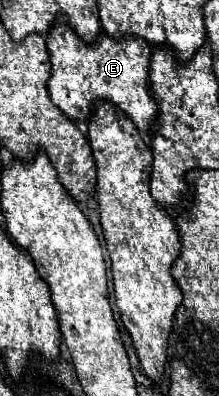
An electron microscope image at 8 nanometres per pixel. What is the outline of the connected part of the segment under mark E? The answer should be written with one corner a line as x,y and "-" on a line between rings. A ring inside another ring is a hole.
56,21
46,37
46,47
50,53
52,63
52,77
48,81
48,93
50,99
70,121
84,121
88,123
88,117
94,111
94,105
98,101
110,101
118,109
122,109
132,123
136,123
136,129
150,135
154,131
154,119
158,119
158,105
154,103
154,97
150,93
150,55
152,47
142,37
124,37
122,41
114,41
108,35
100,33
98,41
92,45
82,43
78,35
72,31
72,27
66,21

